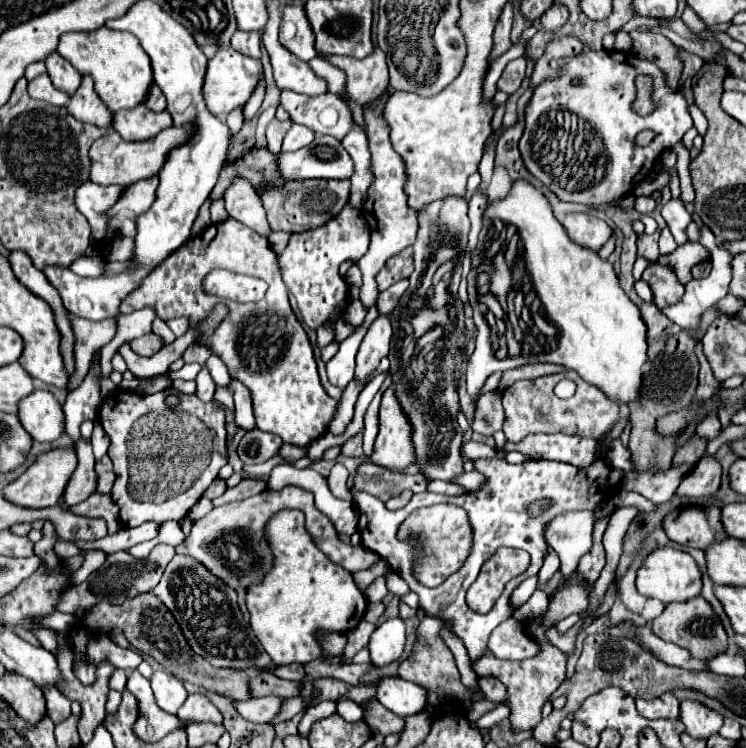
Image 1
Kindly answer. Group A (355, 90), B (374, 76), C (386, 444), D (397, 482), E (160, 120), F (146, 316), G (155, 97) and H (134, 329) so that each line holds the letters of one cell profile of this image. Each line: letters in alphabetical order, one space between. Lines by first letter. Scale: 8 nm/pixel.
A B
C
D
E
F H
G

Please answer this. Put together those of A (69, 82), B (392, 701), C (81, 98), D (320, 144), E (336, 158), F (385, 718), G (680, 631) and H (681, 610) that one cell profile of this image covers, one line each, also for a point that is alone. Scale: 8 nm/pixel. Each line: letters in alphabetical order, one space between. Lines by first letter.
A
B
C
D E
F
G H

